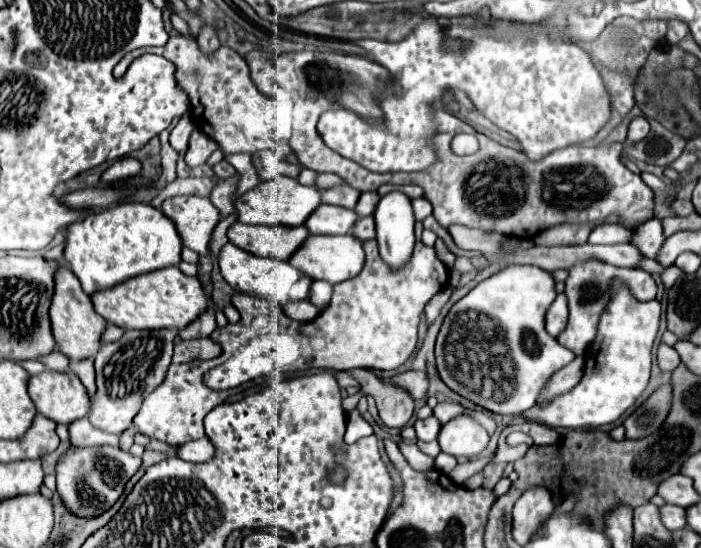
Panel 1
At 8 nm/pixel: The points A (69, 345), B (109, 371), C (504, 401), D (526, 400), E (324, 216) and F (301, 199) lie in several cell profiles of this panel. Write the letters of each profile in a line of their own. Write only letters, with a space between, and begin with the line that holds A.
A
B
C D
E
F

